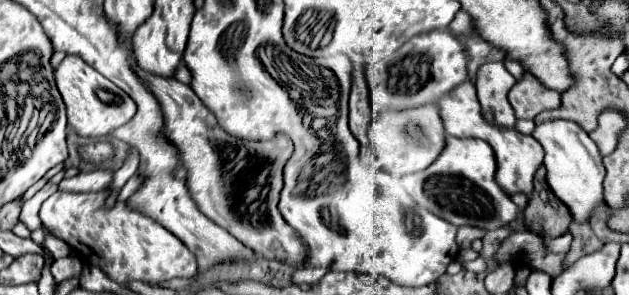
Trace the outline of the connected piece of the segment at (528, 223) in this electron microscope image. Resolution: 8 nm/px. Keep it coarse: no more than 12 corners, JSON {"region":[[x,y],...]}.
{"region":[[534,175],[524,227],[544,239],[568,231],[572,215],[546,183]]}

